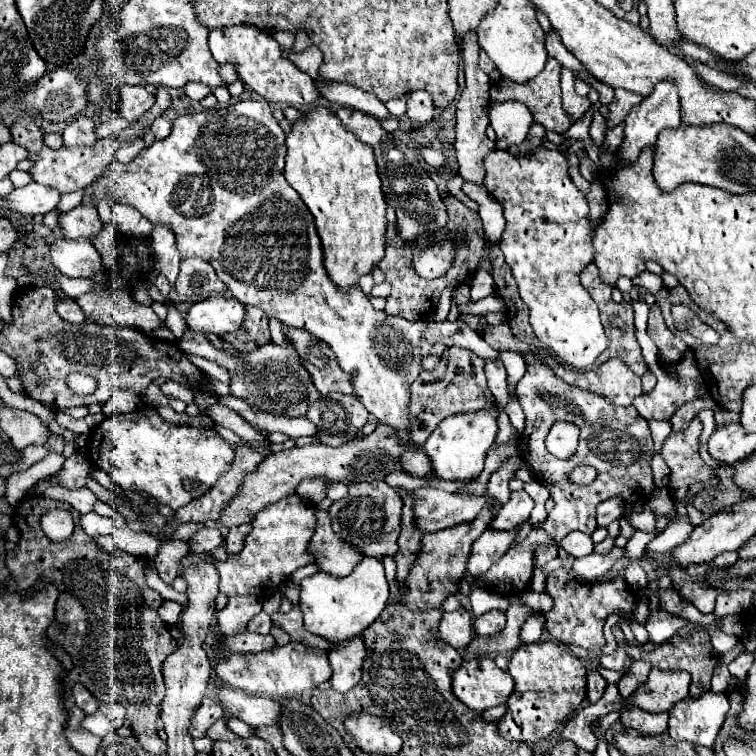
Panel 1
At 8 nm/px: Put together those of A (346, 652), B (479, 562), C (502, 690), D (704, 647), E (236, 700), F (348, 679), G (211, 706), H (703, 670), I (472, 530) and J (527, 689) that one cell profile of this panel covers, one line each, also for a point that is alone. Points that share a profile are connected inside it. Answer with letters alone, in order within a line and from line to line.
A F
B
C
D H
E
G
I
J

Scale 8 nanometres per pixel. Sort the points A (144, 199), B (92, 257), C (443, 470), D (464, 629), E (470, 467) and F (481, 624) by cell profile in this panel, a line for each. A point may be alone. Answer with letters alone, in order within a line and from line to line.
A
B
C E
D
F

